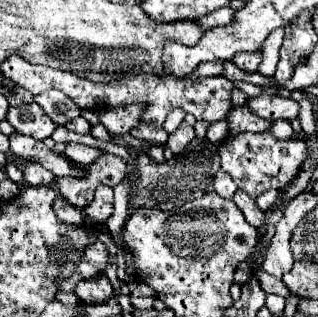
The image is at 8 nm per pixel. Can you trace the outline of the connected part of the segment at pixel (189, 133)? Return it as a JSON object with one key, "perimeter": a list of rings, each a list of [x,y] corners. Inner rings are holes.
{"perimeter":[[[183,121],[173,133],[169,133],[167,147],[177,155],[177,153],[181,153],[193,139],[195,139],[195,131],[193,131],[193,127],[191,127],[189,123]]]}

